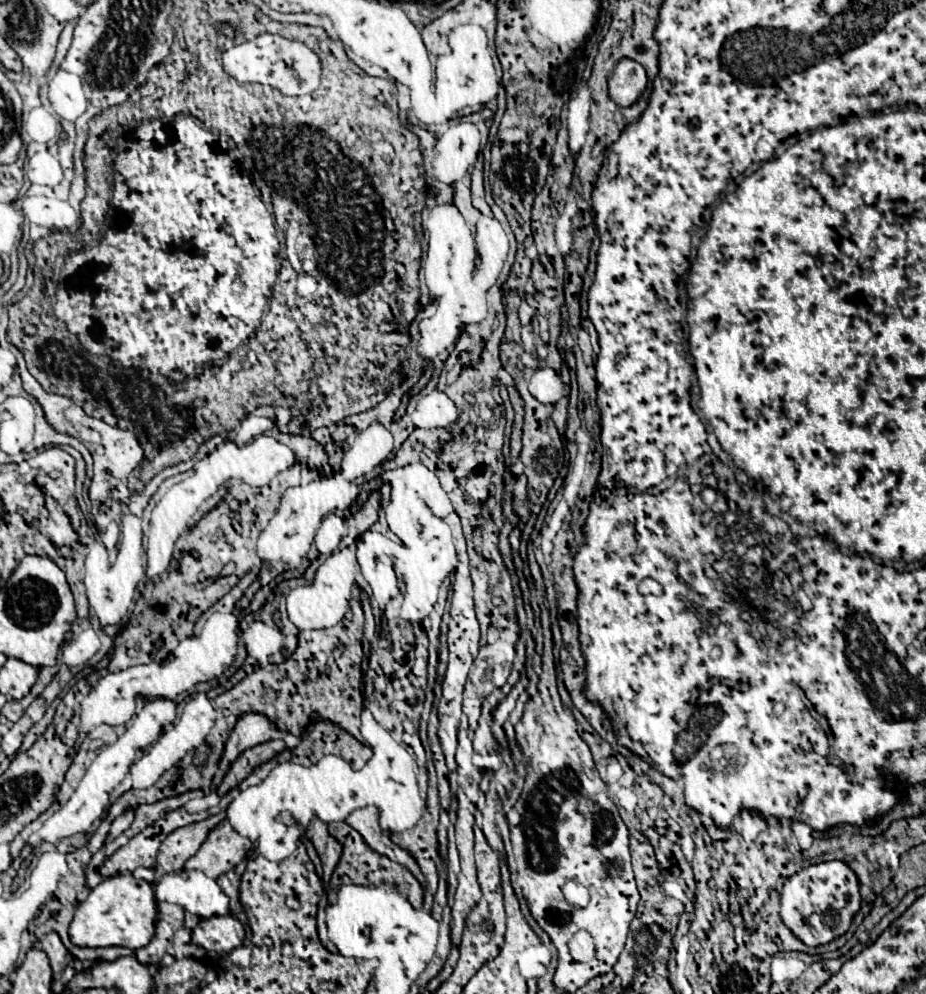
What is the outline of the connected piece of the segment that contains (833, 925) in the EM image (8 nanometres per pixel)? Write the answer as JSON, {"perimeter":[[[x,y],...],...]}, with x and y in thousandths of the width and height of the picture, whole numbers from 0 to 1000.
{"perimeter":[[[908,865],[867,873],[865,877],[848,885],[843,897],[843,926],[871,952],[893,950],[913,940],[928,913],[930,899],[925,879]]]}

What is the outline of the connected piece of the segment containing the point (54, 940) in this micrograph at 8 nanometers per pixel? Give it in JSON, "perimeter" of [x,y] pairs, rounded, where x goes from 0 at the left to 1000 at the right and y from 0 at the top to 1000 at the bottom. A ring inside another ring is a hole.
{"perimeter":[[[53,938],[51,942],[44,944],[44,952],[51,958],[53,966],[55,966],[55,974],[57,978],[68,978],[72,972],[72,954],[68,952],[66,944],[62,938]]]}

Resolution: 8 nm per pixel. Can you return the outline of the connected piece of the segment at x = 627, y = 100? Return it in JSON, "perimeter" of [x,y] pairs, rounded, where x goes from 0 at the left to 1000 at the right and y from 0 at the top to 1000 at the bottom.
{"perimeter":[[[675,58],[666,64],[664,72],[658,78],[658,95],[671,109],[677,109],[690,101],[699,89],[699,82],[701,80],[694,66]]]}

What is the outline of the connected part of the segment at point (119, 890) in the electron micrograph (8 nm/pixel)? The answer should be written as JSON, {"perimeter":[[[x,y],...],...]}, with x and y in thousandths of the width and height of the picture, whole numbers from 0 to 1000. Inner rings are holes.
{"perimeter":[[[126,879],[98,895],[92,907],[81,915],[75,932],[75,944],[81,952],[137,952],[154,954],[167,942],[170,905],[165,889],[146,883],[144,879]]]}

